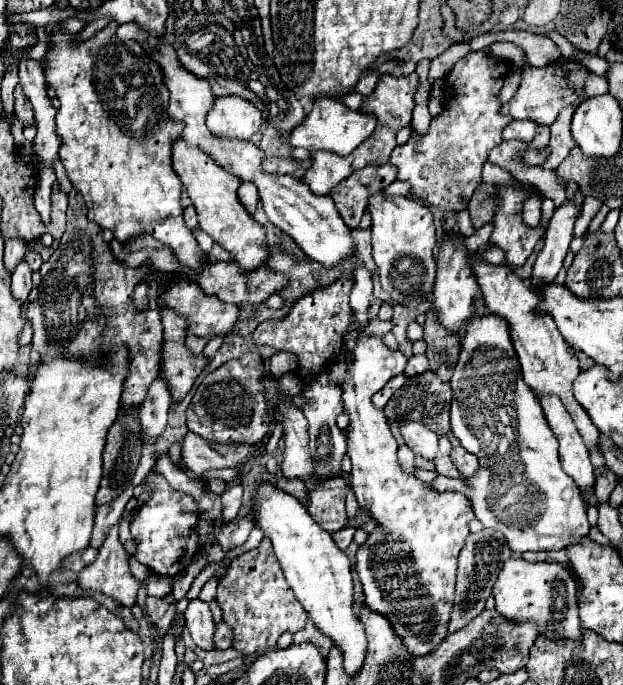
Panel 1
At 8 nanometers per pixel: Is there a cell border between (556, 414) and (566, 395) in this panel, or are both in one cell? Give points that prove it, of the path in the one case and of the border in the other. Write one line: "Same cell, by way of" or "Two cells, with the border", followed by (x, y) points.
Two cells, with the border (539, 396), (554, 394), (560, 397), (563, 406), (572, 416), (573, 422), (583, 437), (584, 443), (588, 446), (592, 465), (595, 468)

